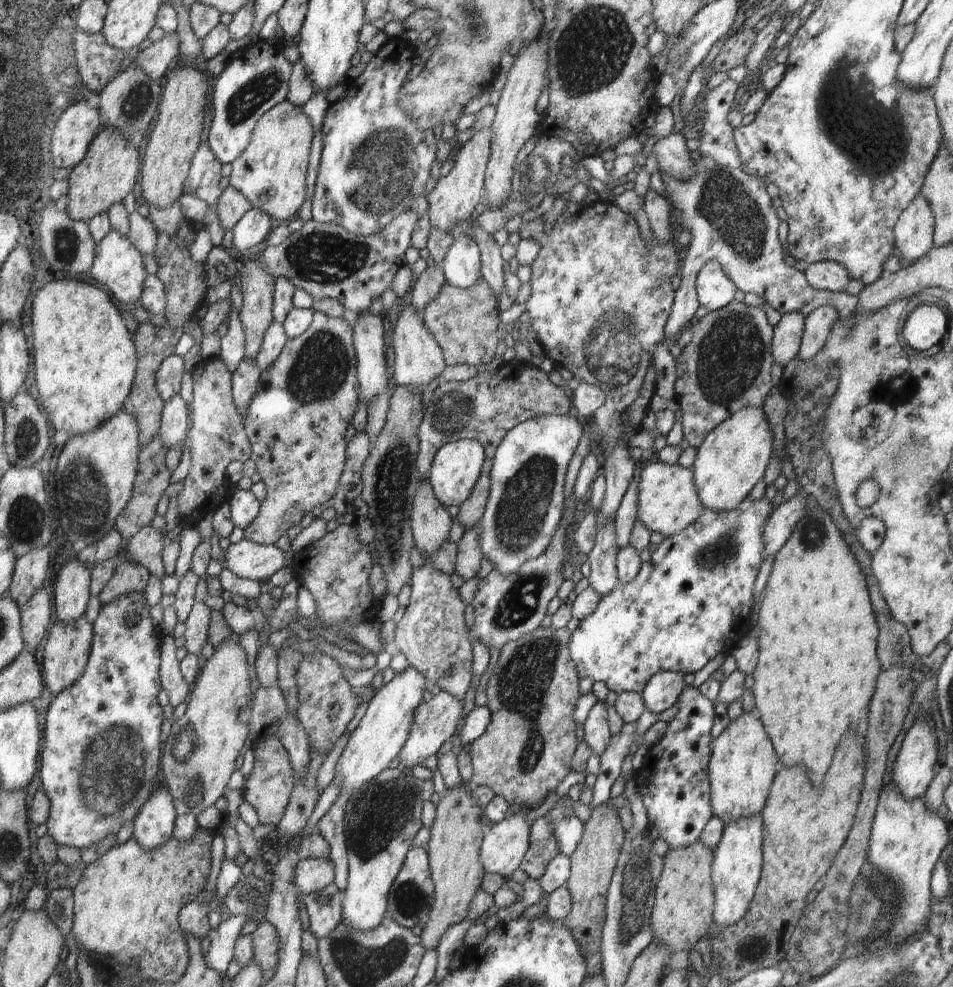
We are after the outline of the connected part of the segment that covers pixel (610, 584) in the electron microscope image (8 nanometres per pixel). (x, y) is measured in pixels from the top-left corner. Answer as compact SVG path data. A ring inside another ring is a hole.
M613 520L598 521L594 546L588 553L590 564L589 586L594 588L600 596L609 593L618 584L617 577L617 536L614 530Z

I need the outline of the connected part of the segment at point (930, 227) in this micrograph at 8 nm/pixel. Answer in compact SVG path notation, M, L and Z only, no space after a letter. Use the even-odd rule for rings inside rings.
M919 194L900 213L893 233L895 247L901 252L902 262L917 262L933 247L935 218L930 203Z

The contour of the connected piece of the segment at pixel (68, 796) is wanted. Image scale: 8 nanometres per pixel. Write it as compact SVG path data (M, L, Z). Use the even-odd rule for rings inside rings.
M131 592L124 596L117 596L112 602L102 605L99 614L93 625L93 637L91 651L80 678L75 683L68 685L63 691L56 693L56 697L49 704L46 714L46 728L44 729L44 750L40 758L40 780L43 790L49 798L51 807L48 820L46 821L47 833L54 839L57 846L74 846L78 850L91 847L101 838L117 832L127 822L133 821L139 813L140 807L146 799L161 784L160 759L162 756L162 740L160 740L160 726L165 719L162 707L158 703L158 693L161 691L159 666L161 663L161 638L162 632L157 631L153 621L149 604L146 602L143 593ZM136 612L140 618L138 622L130 622L130 614Z

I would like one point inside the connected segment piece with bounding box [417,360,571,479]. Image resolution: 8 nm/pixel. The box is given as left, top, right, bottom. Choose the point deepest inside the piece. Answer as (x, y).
(484, 408)

